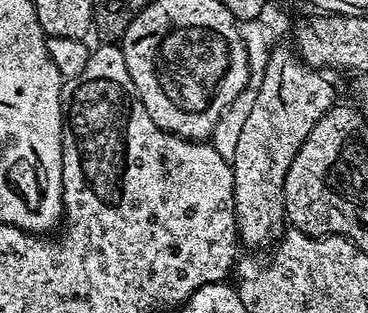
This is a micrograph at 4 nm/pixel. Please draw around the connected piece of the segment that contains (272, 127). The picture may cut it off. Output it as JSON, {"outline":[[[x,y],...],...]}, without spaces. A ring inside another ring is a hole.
{"outline":[[[273,48],[266,63],[261,83],[255,88],[254,104],[243,124],[238,136],[234,159],[230,162],[234,175],[235,219],[239,242],[248,249],[256,249],[256,237],[271,231],[273,234],[278,221],[286,221],[285,211],[285,179],[294,161],[299,147],[306,141],[306,136],[314,129],[314,125],[332,109],[338,97],[330,82],[324,78],[323,72],[311,65],[305,65],[291,48]]]}

